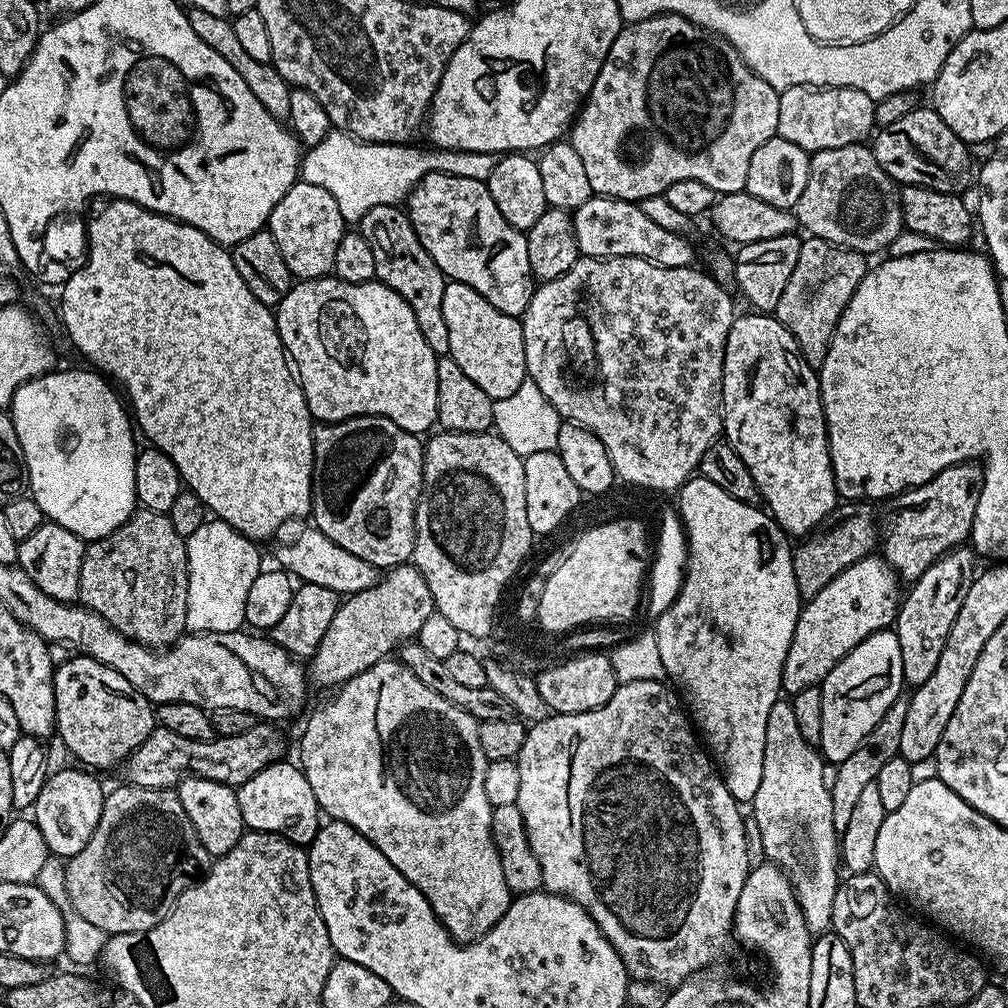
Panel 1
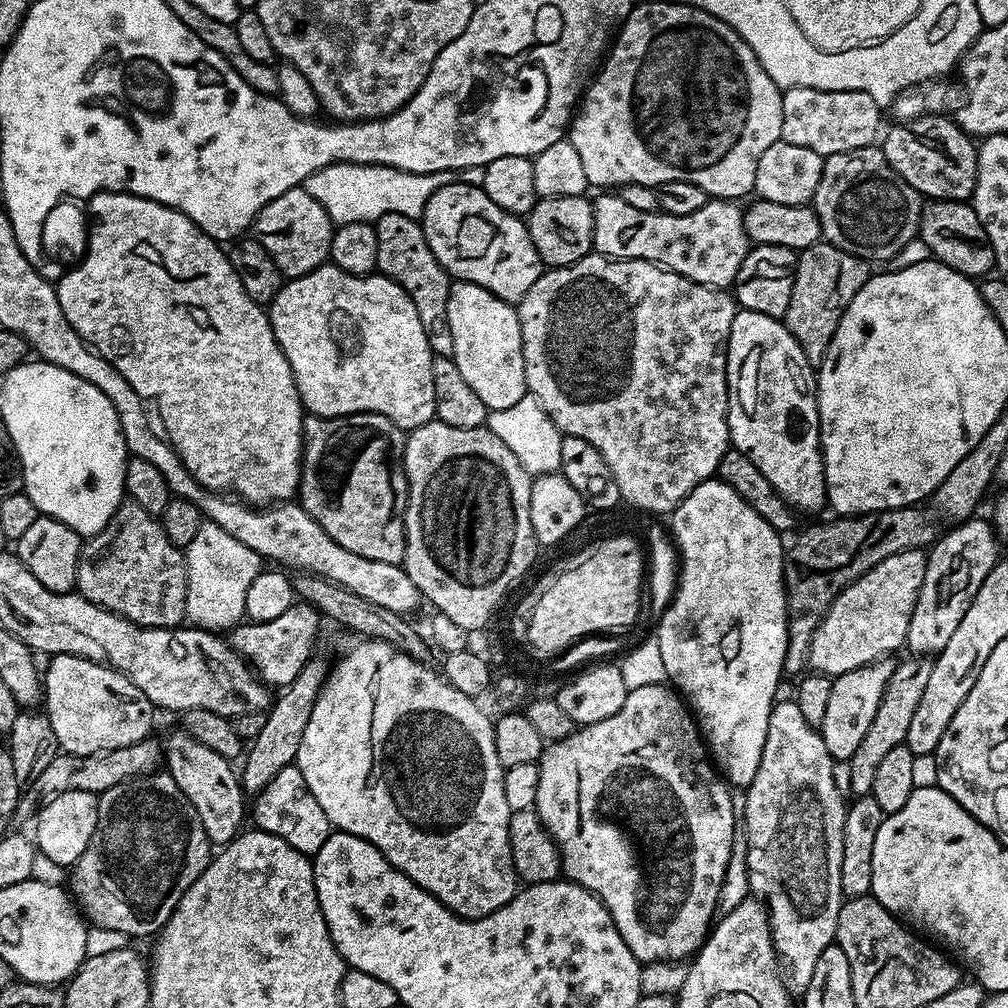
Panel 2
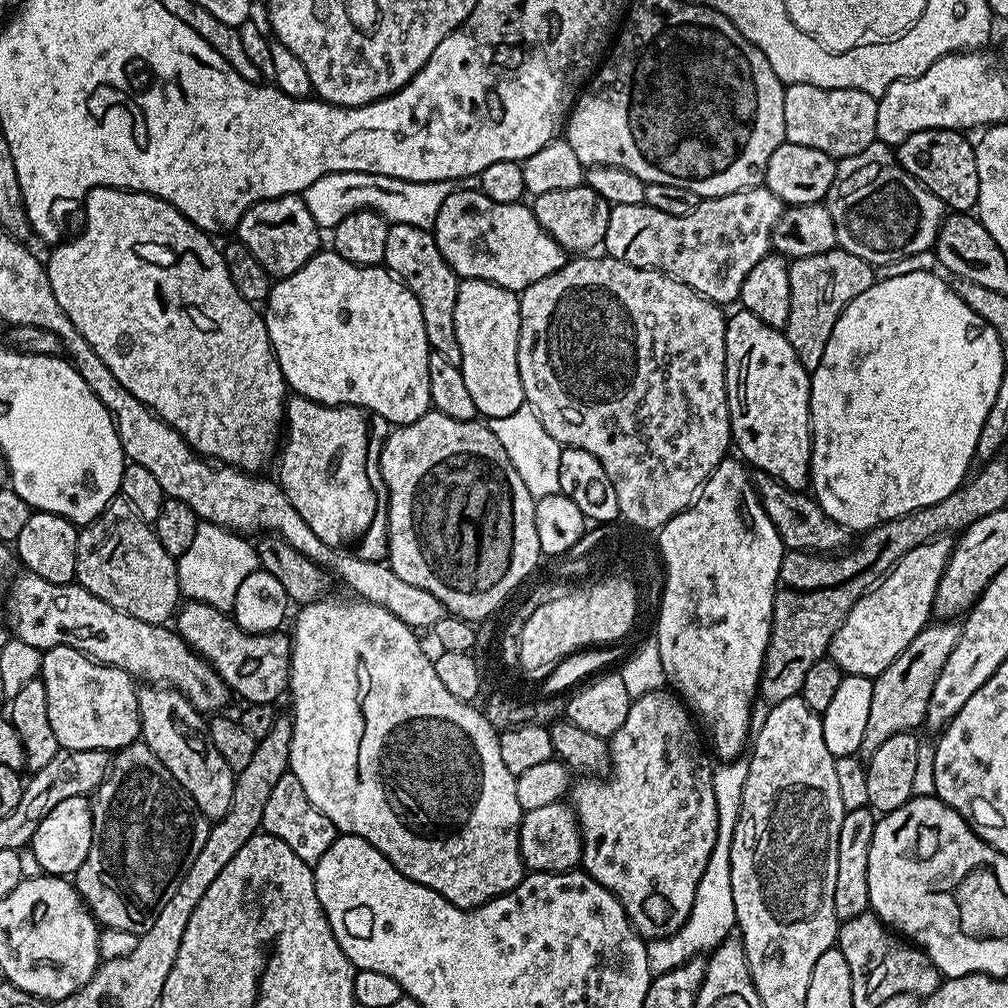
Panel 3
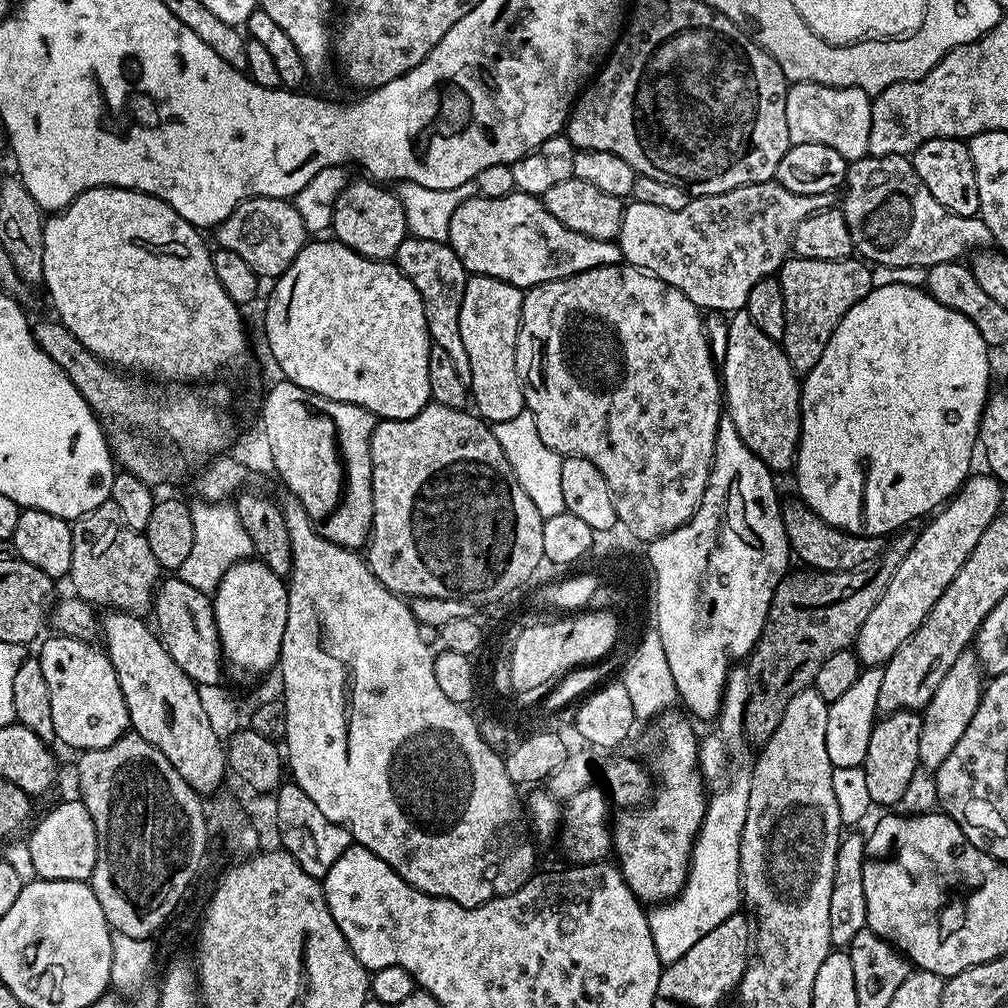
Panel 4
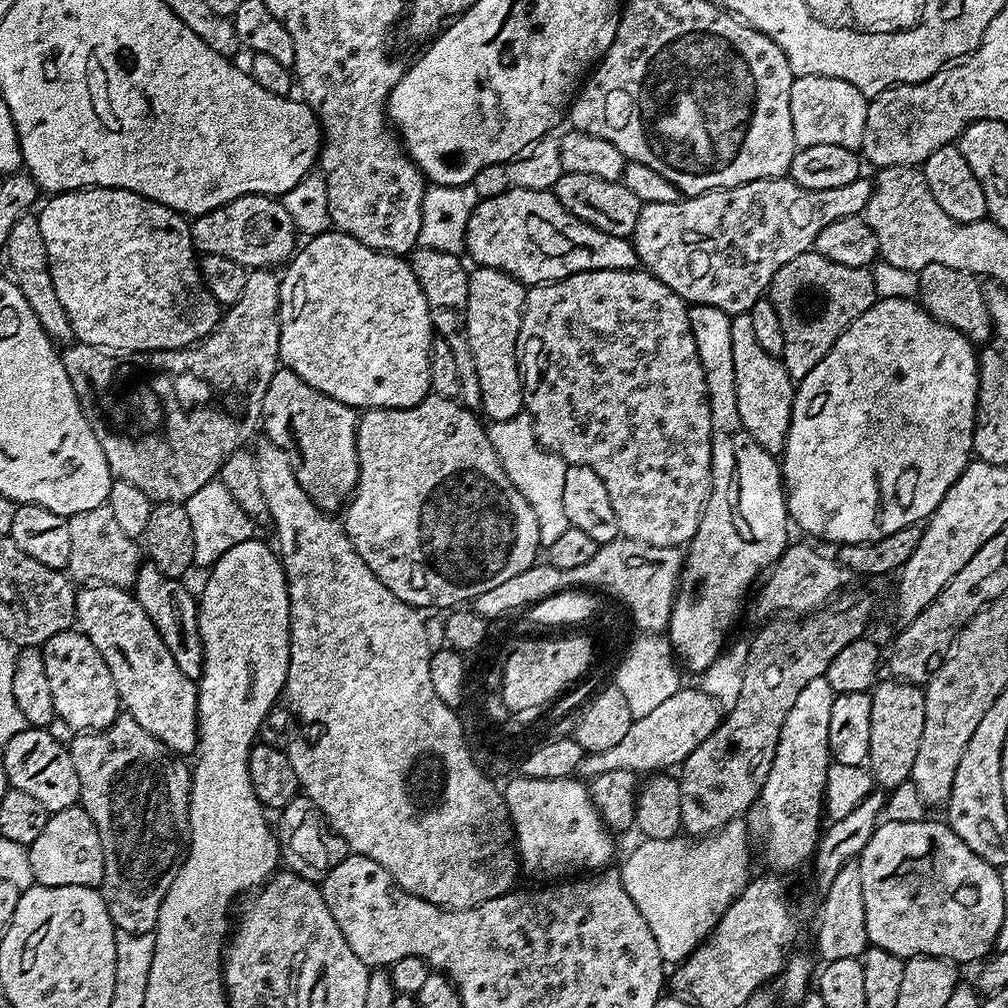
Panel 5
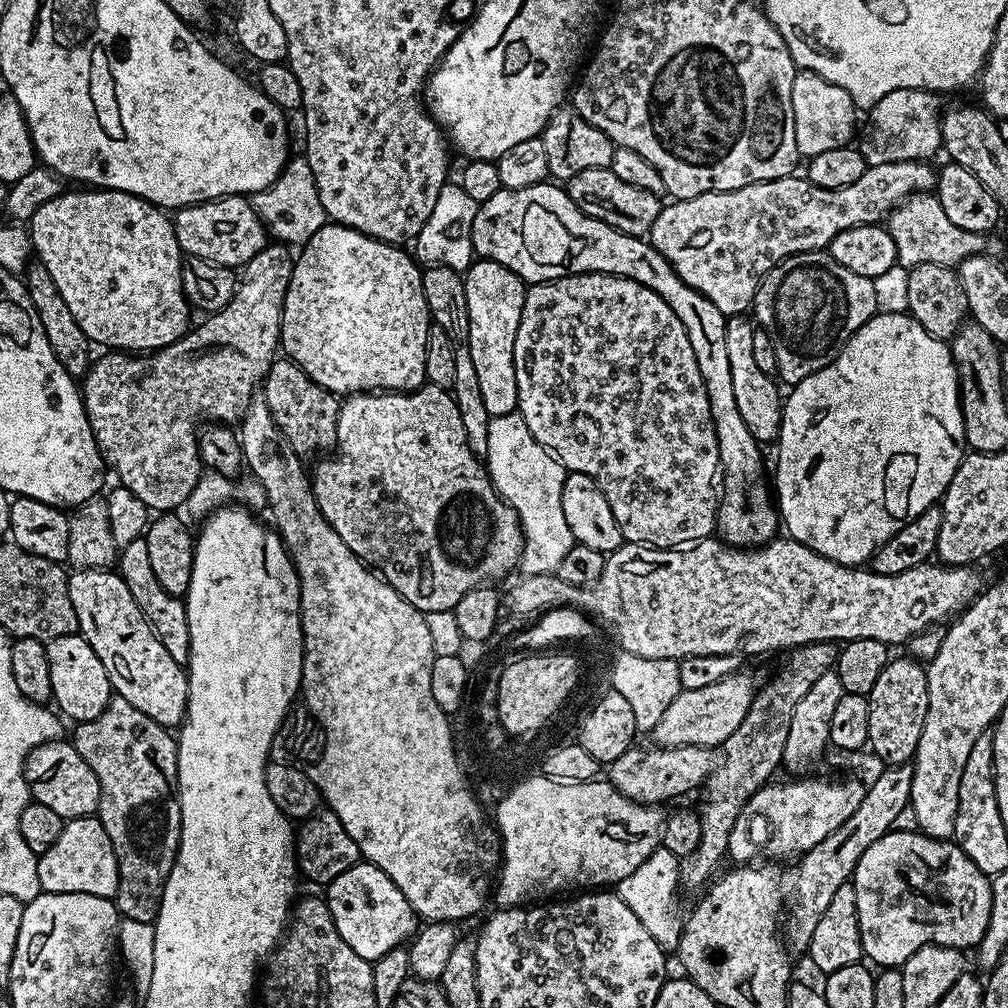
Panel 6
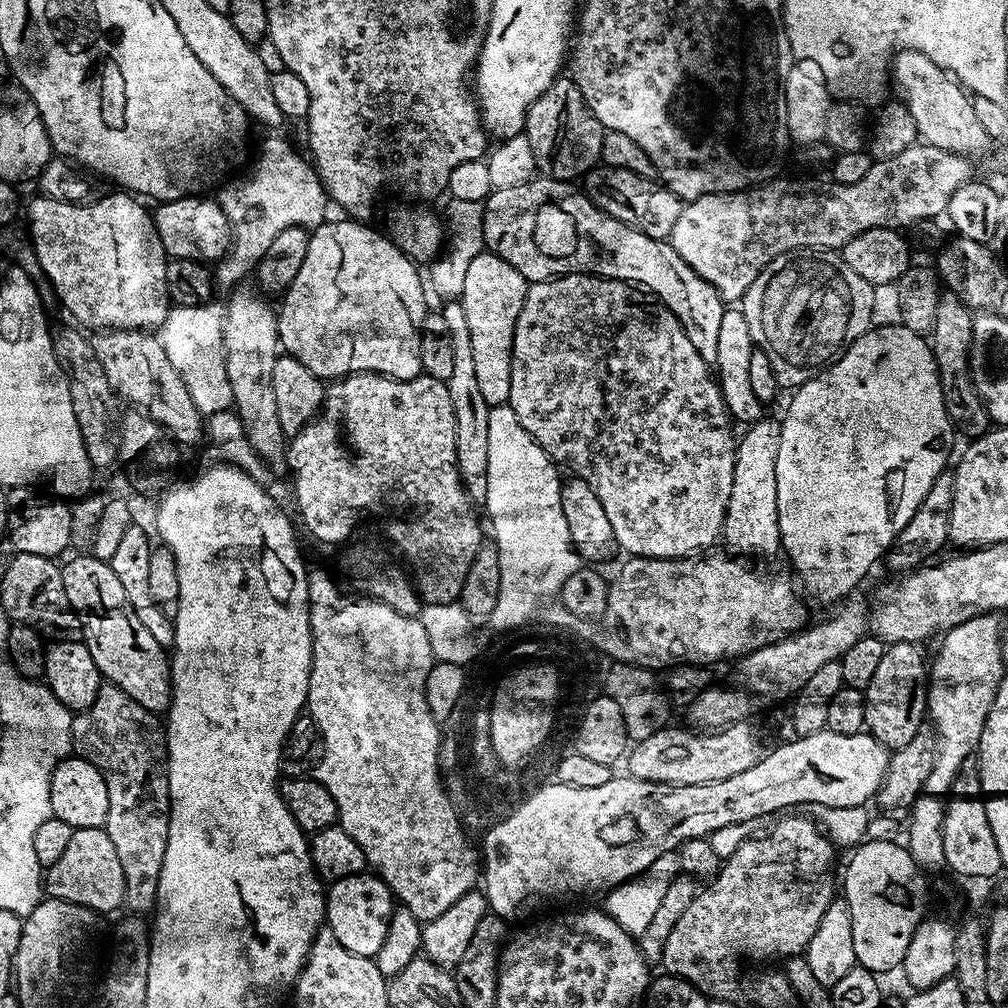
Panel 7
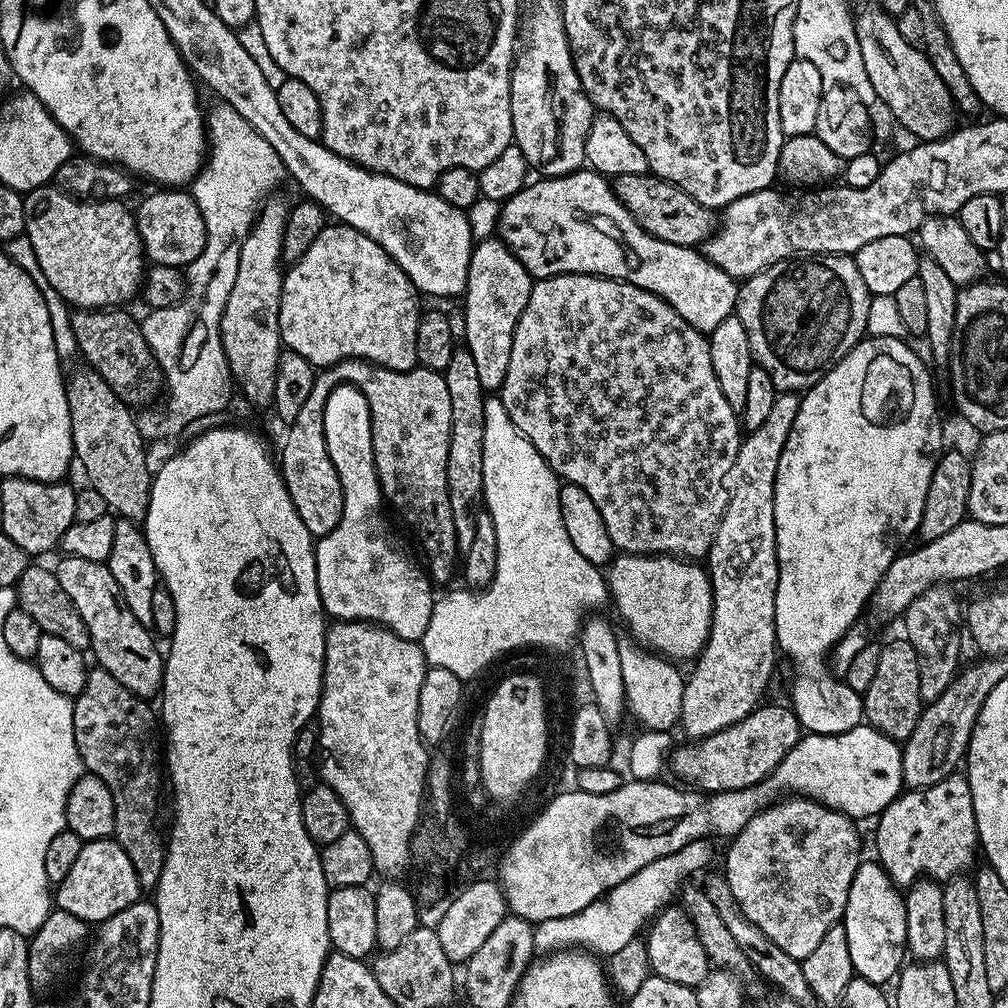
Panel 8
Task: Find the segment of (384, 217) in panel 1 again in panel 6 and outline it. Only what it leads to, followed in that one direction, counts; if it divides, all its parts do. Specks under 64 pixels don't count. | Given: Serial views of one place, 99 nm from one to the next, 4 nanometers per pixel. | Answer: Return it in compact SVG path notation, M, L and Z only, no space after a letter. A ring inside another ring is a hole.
M428 266L422 272L424 278L424 293L426 306L431 323L442 326L446 334L456 344L456 357L454 358L454 386L450 390L456 398L458 414L462 414L462 430L466 430L466 442L475 456L481 458L488 455L488 439L490 438L489 416L486 414L486 405L482 403L482 390L478 386L478 374L474 370L474 362L470 362L468 349L468 311L466 310L466 286L463 275L449 268Z

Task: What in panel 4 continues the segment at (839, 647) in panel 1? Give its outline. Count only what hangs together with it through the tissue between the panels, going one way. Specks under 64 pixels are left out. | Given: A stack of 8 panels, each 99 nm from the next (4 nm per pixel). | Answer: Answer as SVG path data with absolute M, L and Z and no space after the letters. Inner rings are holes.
M991 474L976 475L969 475L958 494L927 521L929 524L924 529L916 532L916 541L910 554L902 558L898 570L894 570L894 578L890 578L890 586L886 586L886 594L878 598L878 606L870 610L866 622L862 622L862 630L858 630L854 651L861 665L887 664L891 656L916 633L926 614L930 614L934 602L942 598L954 574L962 570L966 558L974 546L978 546L978 538L982 538L990 522L1000 515L1005 489Z

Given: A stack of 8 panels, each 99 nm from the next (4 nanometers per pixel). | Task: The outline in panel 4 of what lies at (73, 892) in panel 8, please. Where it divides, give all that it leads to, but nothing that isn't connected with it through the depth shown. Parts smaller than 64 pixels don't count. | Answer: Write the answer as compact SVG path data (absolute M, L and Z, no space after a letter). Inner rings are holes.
M79 798L64 800L57 808L50 809L28 836L28 856L36 871L33 873L41 880L91 881L97 850L94 818L90 818L90 810L86 810Z

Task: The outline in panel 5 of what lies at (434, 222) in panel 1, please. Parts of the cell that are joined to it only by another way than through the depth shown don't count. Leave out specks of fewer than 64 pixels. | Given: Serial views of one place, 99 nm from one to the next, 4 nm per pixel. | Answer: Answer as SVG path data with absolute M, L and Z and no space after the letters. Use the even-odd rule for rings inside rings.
M509 187L508 191L489 200L480 200L470 222L466 226L464 247L467 255L476 259L482 268L500 268L508 276L513 276L525 286L546 284L554 280L564 280L579 272L598 270L632 270L637 267L636 247L631 239L614 234L606 234L570 214L552 191L526 190Z

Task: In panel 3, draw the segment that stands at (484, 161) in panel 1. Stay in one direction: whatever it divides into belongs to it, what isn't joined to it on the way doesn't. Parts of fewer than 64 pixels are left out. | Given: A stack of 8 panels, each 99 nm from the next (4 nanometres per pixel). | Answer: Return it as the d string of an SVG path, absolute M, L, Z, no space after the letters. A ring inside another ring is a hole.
M335 172L318 178L318 182L304 189L302 199L306 202L306 210L310 210L314 222L322 230L331 230L346 218L362 208L370 208L379 212L389 225L405 224L419 228L435 229L438 210L442 210L442 202L450 198L458 190L457 181L439 180L438 182L410 182L402 178L390 178L382 174L366 174L365 172Z

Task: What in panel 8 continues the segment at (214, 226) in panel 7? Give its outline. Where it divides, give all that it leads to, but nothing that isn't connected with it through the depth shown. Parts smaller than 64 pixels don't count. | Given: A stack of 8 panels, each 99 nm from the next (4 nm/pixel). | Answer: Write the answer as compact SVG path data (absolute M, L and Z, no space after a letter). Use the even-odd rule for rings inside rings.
M152 190L148 197L134 208L136 229L144 247L145 257L152 264L174 266L184 270L202 254L208 240L208 231L202 214L188 190Z

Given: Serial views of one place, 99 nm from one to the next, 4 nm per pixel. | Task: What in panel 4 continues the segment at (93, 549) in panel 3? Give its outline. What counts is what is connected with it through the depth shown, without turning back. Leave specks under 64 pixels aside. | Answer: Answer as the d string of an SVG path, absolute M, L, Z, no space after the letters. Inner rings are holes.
M108 499L101 508L87 512L72 524L72 537L74 558L67 574L67 579L72 580L71 591L101 609L147 617L156 599L162 569L143 532L136 532L128 526L122 518L122 510L118 510Z

